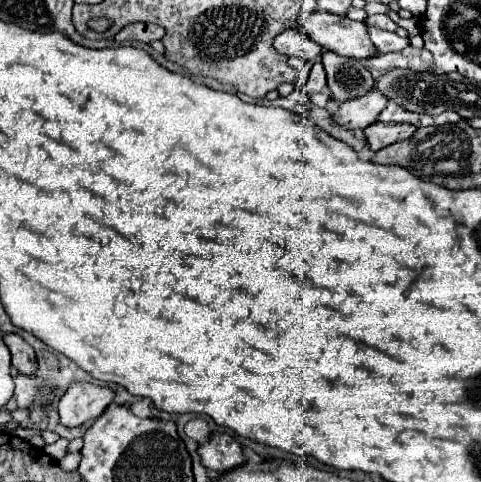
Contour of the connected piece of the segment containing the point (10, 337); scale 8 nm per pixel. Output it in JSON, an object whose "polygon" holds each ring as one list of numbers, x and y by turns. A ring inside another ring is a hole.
{"polygon":[[5,334,5,344,13,358,13,368,29,374,35,370,35,352,19,334]]}

